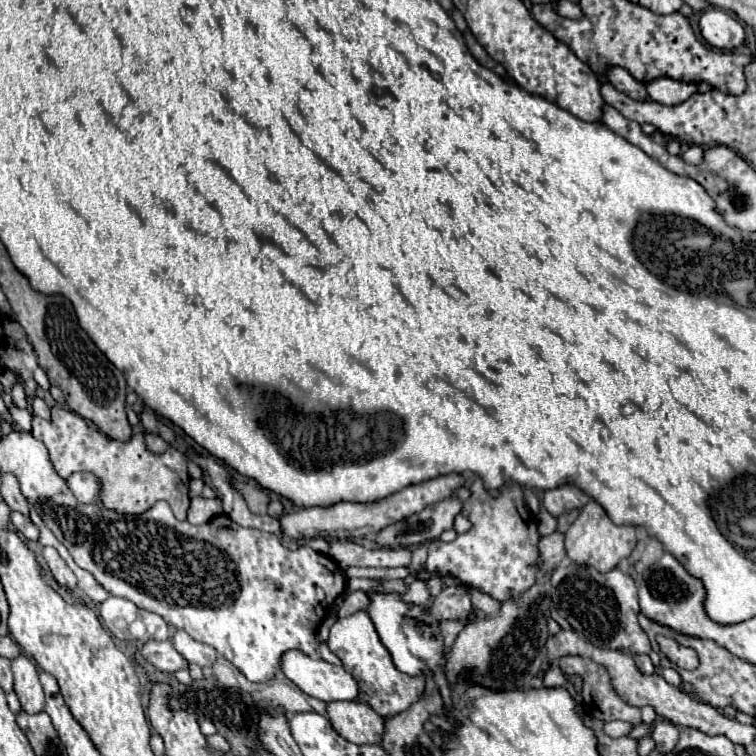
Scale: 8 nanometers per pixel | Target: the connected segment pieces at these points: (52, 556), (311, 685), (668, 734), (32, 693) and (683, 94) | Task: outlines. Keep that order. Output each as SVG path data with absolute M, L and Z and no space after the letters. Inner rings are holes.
M45 547L45 549L43 549L43 559L47 561L47 565L49 565L53 577L57 579L57 583L59 583L61 587L73 589L73 587L77 585L77 577L75 577L73 571L67 567L67 563L59 557L57 549L53 549L53 547Z
M287 651L281 659L281 671L303 693L321 701L353 701L359 695L359 685L343 667L323 659L311 659L301 651Z
M657 719L653 723L653 729L651 729L651 737L655 741L655 751L667 755L675 745L677 745L677 739L679 739L679 729L677 725L665 721L665 719Z
M19 655L17 659L11 659L11 667L15 677L15 693L21 701L21 707L27 713L39 713L45 707L45 697L35 663L29 657Z
M669 77L655 79L647 85L647 93L651 93L651 99L655 99L657 103L665 103L665 105L679 105L685 99L689 99L695 91L697 91L695 83L681 83Z

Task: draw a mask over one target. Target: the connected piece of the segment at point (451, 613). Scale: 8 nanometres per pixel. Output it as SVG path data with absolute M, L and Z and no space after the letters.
M445 587L429 605L429 613L437 621L447 621L447 619L457 619L463 623L471 623L477 619L477 613L471 605L469 591L467 587Z

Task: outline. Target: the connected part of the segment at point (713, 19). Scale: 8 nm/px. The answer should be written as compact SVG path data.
M719 7L701 13L699 29L705 29L705 41L713 47L739 47L745 39L743 25Z

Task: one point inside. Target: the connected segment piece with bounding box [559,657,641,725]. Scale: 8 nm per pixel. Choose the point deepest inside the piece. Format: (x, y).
(597, 694)

